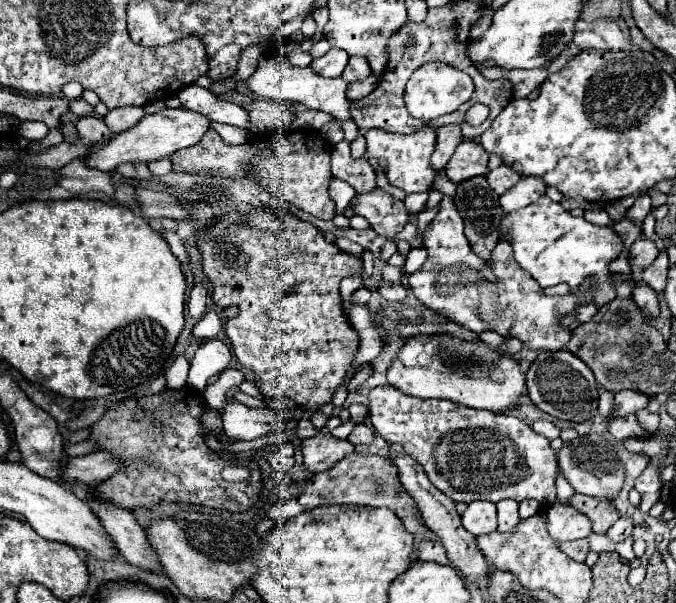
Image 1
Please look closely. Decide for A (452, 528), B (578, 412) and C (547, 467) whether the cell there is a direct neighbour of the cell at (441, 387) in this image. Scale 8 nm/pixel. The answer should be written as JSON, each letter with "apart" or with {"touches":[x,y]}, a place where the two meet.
{"A":"apart","B":{"touches":[526,381]},"C":{"touches":[443,398]}}

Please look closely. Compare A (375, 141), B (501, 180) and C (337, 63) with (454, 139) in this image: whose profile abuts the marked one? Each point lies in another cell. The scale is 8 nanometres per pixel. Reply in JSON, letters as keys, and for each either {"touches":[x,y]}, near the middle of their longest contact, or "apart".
{"A":{"touches":[434,150]},"B":"apart","C":"apart"}

